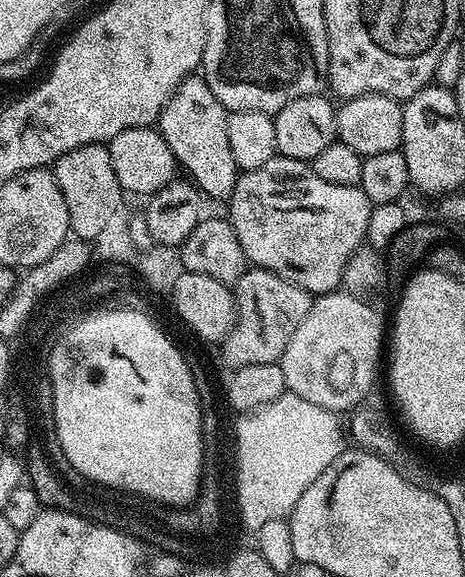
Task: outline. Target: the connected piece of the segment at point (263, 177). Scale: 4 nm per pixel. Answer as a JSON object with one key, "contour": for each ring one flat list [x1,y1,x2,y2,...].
{"contour":[[277,157,266,161,266,165,262,165,258,169,237,174,236,184,232,190,232,197,227,200,226,203,226,207,228,207,226,218,228,222,231,223,234,233,238,233,238,245,242,245,242,253,247,257,251,266,266,269,270,273,274,273,278,277,282,277,286,281,298,285,302,289,306,289,309,295,315,297,329,294,343,284,346,261,350,261,353,253,356,252,366,240,366,225,370,221,370,213,372,212,373,206,366,197,364,190,359,186,347,187,346,185,330,185,330,181,322,181,322,177,318,177,318,173,314,173,311,166,309,166,305,160]]}

